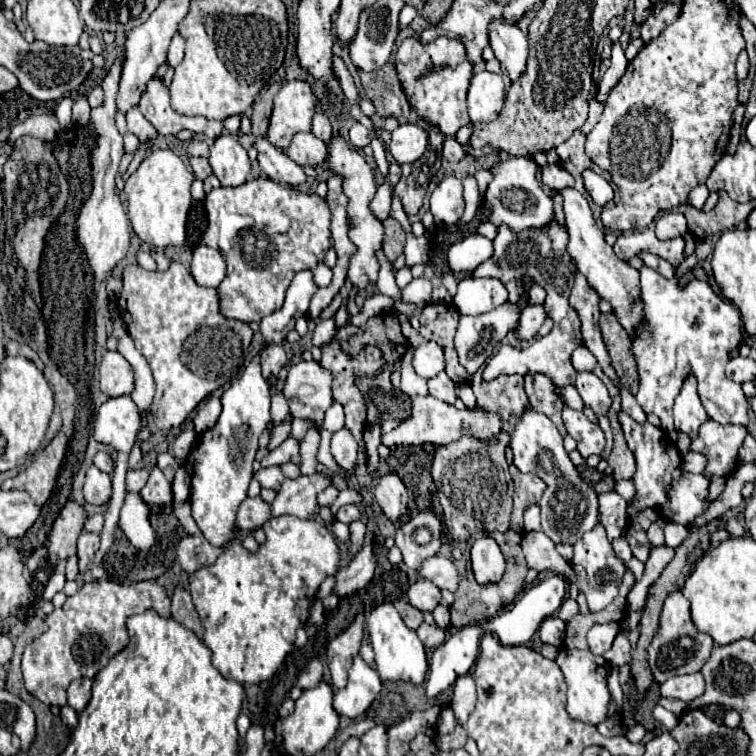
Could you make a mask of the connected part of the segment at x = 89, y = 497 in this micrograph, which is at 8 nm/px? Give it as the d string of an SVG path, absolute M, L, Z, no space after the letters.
M89 466L85 486L83 486L85 502L93 506L105 506L111 498L111 476L97 470L95 466Z

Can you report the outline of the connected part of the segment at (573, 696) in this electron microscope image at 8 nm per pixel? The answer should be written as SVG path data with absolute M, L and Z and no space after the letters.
M561 650L555 660L567 680L567 712L573 720L597 726L607 718L609 690L607 690L607 672L609 664L603 656L595 656L589 650Z

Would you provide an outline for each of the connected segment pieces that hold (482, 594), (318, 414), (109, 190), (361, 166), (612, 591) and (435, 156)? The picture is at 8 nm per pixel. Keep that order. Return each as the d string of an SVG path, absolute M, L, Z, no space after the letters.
M507 530L507 532L493 532L491 536L499 542L499 546L505 554L507 570L505 570L505 574L499 582L491 582L491 584L481 586L481 584L475 582L473 572L467 568L467 574L459 582L459 590L455 592L455 602L451 604L451 624L457 626L457 628L469 626L469 624L481 624L481 622L489 620L501 608L505 608L507 604L513 604L513 600L517 598L517 594L523 588L523 578L527 574L527 566L525 566L525 558L523 558L523 552L521 552L521 534Z
M301 360L289 368L283 396L287 398L293 418L297 418L299 408L299 418L311 418L315 422L323 420L325 410L333 404L331 378L333 376L315 360Z
M117 58L115 64L111 66L109 74L103 80L103 90L105 90L105 104L101 108L91 110L91 126L93 132L97 134L97 144L91 152L91 164L93 164L93 192L89 200L83 204L79 218L77 218L77 240L83 246L85 258L89 260L89 266L93 268L95 282L105 282L113 268L125 258L129 250L129 220L125 214L125 208L115 196L115 174L123 156L123 136L115 128L115 96L117 96L117 86L119 86L119 74L121 74L121 62L123 58Z
M341 134L331 136L331 140L327 142L327 150L329 150L329 154L327 154L329 170L335 172L337 176L341 176L343 192L349 198L349 202L347 202L349 240L357 246L357 252L351 256L347 280L357 288L357 296L373 298L377 294L377 274L379 274L377 252L381 250L381 242L383 242L383 224L381 224L381 220L377 220L377 216L373 216L373 212L369 208L369 204L377 192L375 174L373 174L373 168L365 162L365 158L357 150L353 150Z
M597 524L591 532L583 534L583 538L575 542L573 550L575 550L575 556L573 556L573 560L571 560L571 566L573 566L573 572L575 572L575 584L577 584L577 588L587 596L589 610L591 610L591 612L599 612L599 610L603 610L607 604L611 604L613 598L617 596L621 578L623 578L623 574L625 574L627 568L625 568L625 564L617 558L617 554L613 552L613 546L611 546L611 542L607 540L605 530L603 530L601 524Z
M425 124L425 130L429 134L429 146L425 154L417 162L401 166L403 174L401 174L399 184L395 186L395 194L401 198L407 214L419 212L419 208L423 206L427 186L431 178L437 174L437 170L441 168L443 134L435 124Z

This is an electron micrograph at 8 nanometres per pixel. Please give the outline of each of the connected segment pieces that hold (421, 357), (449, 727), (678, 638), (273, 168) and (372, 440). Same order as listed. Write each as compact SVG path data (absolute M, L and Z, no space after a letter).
M427 342L427 344L419 346L415 350L415 356L413 356L411 364L413 364L415 374L421 376L421 378L425 378L425 380L437 376L445 368L441 346L435 344L435 342Z
M445 706L439 714L439 720L437 720L437 734L451 734L455 730L455 726L457 726L457 722L455 722L453 708Z
M681 590L671 592L665 598L663 612L659 618L659 628L653 636L653 642L649 644L649 668L659 684L669 680L671 676L677 674L693 674L699 672L705 660L709 658L713 648L713 640L707 634L701 634L693 620L691 620L691 610L689 610L689 600L681 594Z
M257 136L253 146L259 152L257 162L259 162L263 174L267 174L271 180L275 180L279 184L289 184L289 186L299 186L305 182L307 176L303 174L301 166L297 162L293 162L289 156L285 156L285 152L269 146L267 138Z
M373 424L367 426L363 436L365 436L365 444L367 444L367 452L369 452L369 464L367 470L373 472L377 468L377 444L381 444L381 424Z

